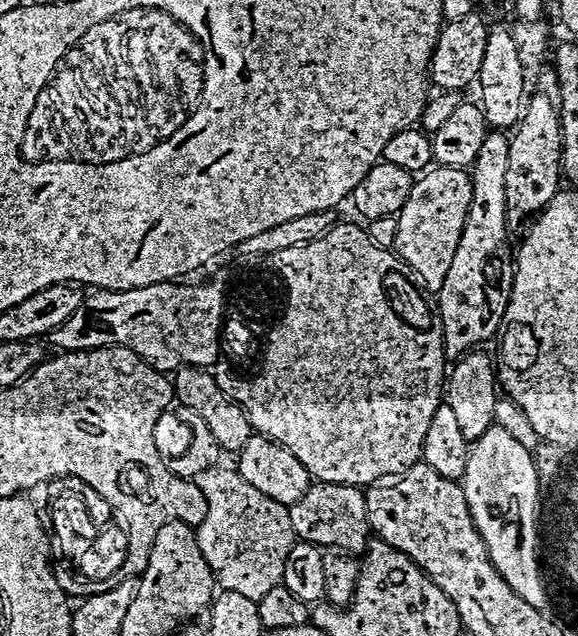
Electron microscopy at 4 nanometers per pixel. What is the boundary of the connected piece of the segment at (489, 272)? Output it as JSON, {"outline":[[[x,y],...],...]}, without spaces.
{"outline":[[[489,131],[477,159],[469,166],[473,195],[453,263],[445,274],[445,283],[437,291],[437,316],[443,328],[443,352],[459,359],[472,352],[482,341],[500,332],[504,324],[511,284],[515,281],[513,245],[507,242],[507,200],[505,199],[505,166],[509,163],[509,137],[503,131]]]}

